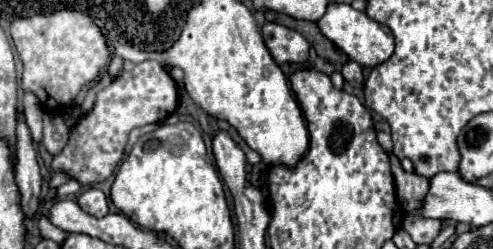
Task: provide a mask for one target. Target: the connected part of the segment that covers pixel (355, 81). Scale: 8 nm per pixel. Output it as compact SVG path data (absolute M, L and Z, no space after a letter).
M348 61L342 67L342 77L354 85L354 87L362 87L364 85L364 75L362 75L362 67L356 61Z

